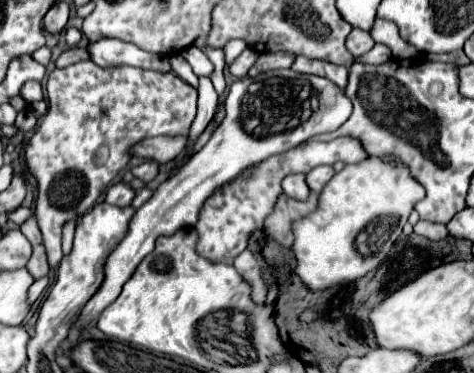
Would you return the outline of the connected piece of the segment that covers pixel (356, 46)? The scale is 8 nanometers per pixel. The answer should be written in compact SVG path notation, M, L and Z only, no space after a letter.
M352 29L352 33L346 39L346 49L352 53L352 57L360 57L368 53L372 47L374 47L374 39L370 37L370 33L362 29Z

